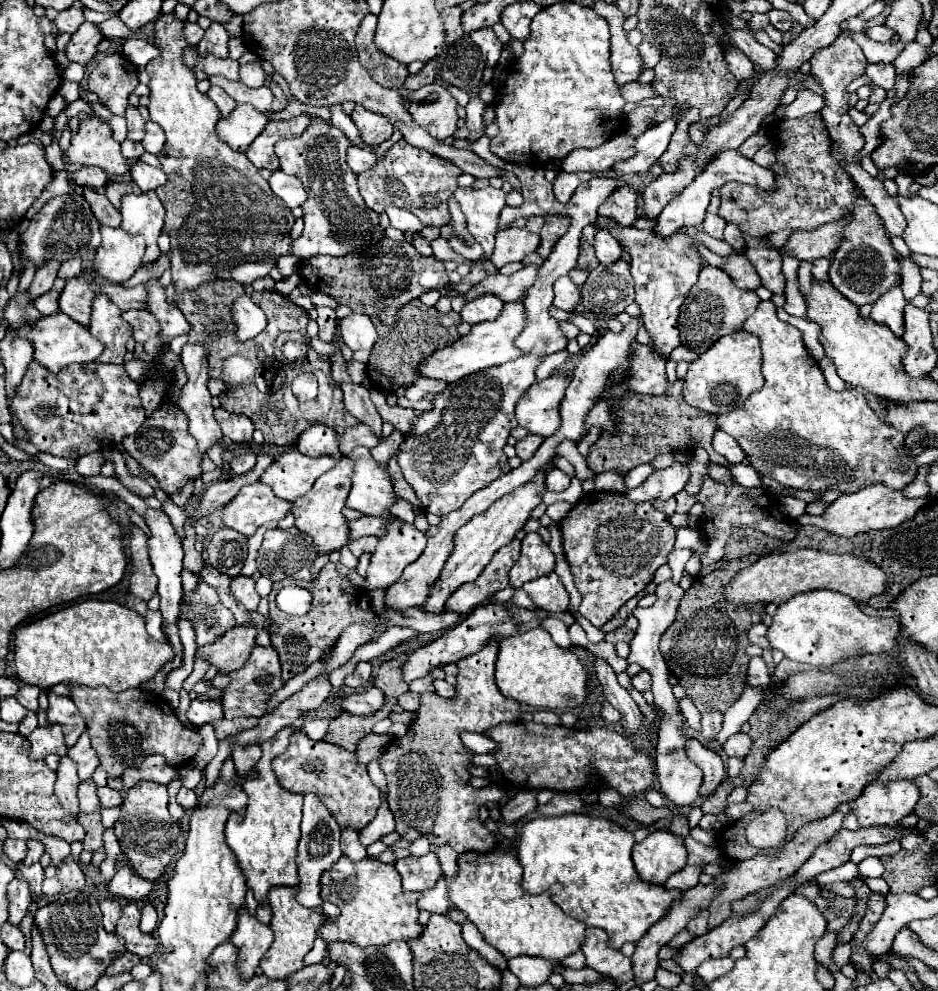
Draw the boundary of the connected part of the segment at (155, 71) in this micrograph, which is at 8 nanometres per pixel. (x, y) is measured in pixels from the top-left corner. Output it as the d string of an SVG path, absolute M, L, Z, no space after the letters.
M161 14L155 22L153 32L155 42L161 46L163 54L157 56L147 64L147 74L151 76L149 82L149 114L151 120L157 122L167 140L163 150L157 154L161 168L167 172L167 184L163 188L157 188L157 196L165 206L165 226L161 232L165 232L171 238L171 274L175 292L191 292L197 290L203 284L221 280L217 276L219 270L231 270L243 262L259 262L259 260L271 260L289 254L291 248L291 236L289 230L293 228L293 214L291 210L279 200L271 188L269 182L259 174L259 170L247 160L245 154L233 150L229 144L219 140L215 126L221 120L221 112L215 108L215 104L197 90L197 80L193 76L193 70L187 68L181 60L181 50L189 46L183 38L183 22L177 20L173 14Z

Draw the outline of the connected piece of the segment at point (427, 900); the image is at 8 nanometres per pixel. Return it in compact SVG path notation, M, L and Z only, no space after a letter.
M441 878L433 888L421 892L419 910L445 914L449 908L451 908L451 902L449 902L449 896L447 896L447 882L445 882L445 878Z

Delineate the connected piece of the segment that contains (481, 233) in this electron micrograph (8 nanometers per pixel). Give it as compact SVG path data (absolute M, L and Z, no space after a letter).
M459 188L455 190L457 202L461 204L467 216L467 228L473 238L483 246L485 256L491 256L495 246L495 232L497 232L497 216L505 206L505 190L501 188Z

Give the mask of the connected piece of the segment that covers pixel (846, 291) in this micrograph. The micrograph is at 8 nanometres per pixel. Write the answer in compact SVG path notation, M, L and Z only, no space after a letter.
M859 196L859 204L855 204L853 218L847 226L847 240L843 242L843 248L833 254L833 262L829 268L829 278L831 284L855 306L863 304L873 304L891 284L899 284L899 262L897 262L897 252L891 246L889 236L885 234L885 228L881 220L875 214L875 208Z

